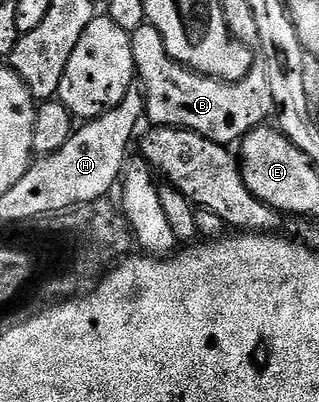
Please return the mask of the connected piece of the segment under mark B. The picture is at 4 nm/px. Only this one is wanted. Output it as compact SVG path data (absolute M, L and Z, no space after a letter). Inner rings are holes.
M142 24L130 35L132 38L132 58L134 59L134 67L136 68L135 76L138 78L139 88L142 90L142 96L144 99L144 112L146 114L147 120L152 120L151 124L156 127L167 127L169 129L189 129L194 131L198 135L202 135L206 139L215 141L217 145L222 145L225 147L231 146L231 141L233 143L239 142L245 137L251 129L257 128L261 124L260 121L260 93L256 89L243 89L245 86L240 83L229 83L227 81L218 81L214 77L205 77L201 74L194 73L192 70L185 67L185 65L180 65L176 61L173 61L171 57L168 56L166 50L164 50L164 44L162 39L158 35L158 31L150 24Z

